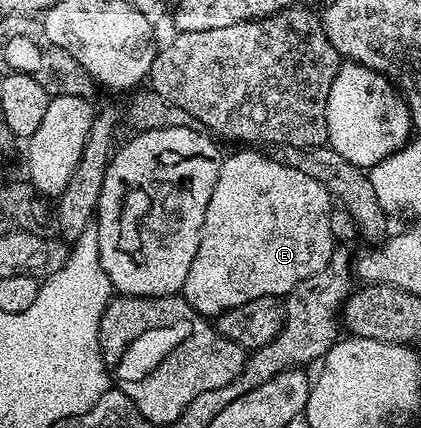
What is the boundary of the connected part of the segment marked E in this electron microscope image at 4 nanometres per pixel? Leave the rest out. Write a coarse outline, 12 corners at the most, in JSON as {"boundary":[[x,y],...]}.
{"boundary":[[223,159],[182,297],[215,316],[287,296],[334,249],[332,197]]}

